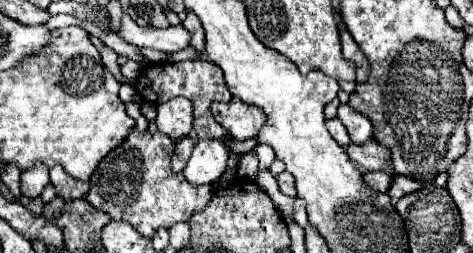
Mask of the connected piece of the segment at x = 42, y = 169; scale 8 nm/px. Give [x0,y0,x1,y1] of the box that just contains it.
[22,164,50,198]

